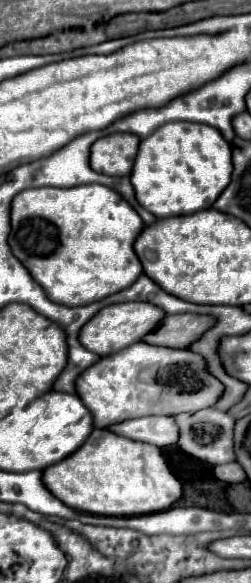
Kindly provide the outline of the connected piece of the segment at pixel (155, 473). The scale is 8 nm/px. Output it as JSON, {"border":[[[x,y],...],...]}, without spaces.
{"border":[[[98,428],[90,434],[90,438],[86,440],[86,446],[82,446],[78,454],[72,454],[72,458],[66,458],[44,470],[44,484],[66,506],[78,512],[90,512],[100,516],[140,516],[140,514],[162,512],[162,510],[168,510],[174,502],[178,502],[184,494],[180,480],[172,474],[158,446],[136,442],[120,434],[114,434],[110,430],[98,430]]]}

